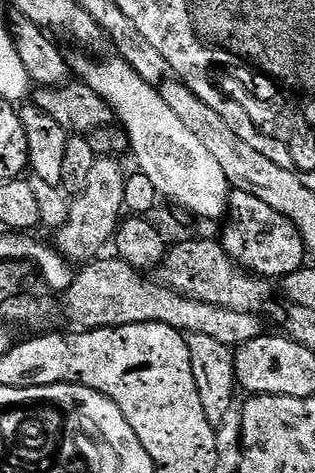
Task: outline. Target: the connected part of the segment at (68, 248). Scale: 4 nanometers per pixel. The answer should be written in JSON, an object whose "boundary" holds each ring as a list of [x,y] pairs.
{"boundary":[[[96,157],[93,172],[89,174],[89,183],[85,191],[74,198],[71,210],[67,213],[67,222],[55,233],[53,244],[62,257],[72,263],[90,263],[100,256],[103,248],[112,244],[115,230],[119,228],[125,210],[125,183],[128,174],[123,173],[120,162],[113,157]]]}

